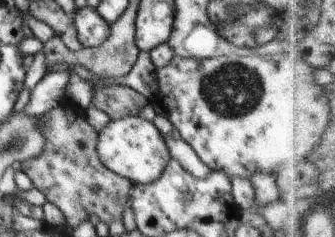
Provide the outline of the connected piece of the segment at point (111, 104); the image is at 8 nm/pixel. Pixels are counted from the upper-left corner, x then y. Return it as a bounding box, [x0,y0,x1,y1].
[92,80,147,120]

